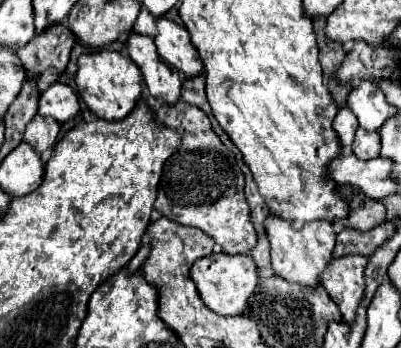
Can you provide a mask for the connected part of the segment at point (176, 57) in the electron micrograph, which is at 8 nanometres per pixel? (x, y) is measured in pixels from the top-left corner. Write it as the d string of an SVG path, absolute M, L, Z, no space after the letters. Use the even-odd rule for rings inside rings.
M166 16L156 18L156 28L158 28L158 34L154 42L156 42L158 54L168 64L176 66L184 76L190 76L190 78L198 76L204 70L204 66L186 28Z

